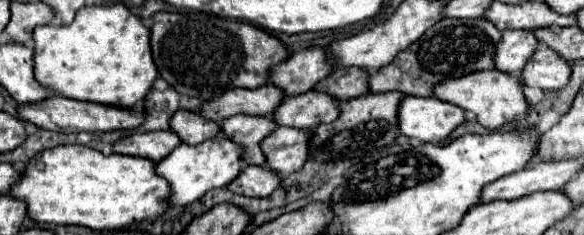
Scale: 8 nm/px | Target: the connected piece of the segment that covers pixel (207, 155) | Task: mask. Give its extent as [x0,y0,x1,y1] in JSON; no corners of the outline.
[155,136,245,206]

